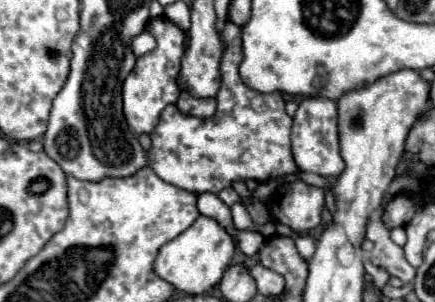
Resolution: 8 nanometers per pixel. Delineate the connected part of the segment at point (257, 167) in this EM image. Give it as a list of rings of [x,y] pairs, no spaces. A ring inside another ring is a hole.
[[[225,20],[223,28],[223,40],[227,42],[227,50],[221,60],[221,88],[217,96],[217,112],[211,118],[199,118],[199,116],[185,116],[177,110],[175,104],[169,104],[161,116],[159,124],[153,128],[151,136],[151,150],[147,152],[149,166],[153,172],[167,184],[173,184],[177,188],[183,188],[193,194],[203,194],[203,192],[221,192],[235,180],[257,180],[257,182],[267,182],[271,178],[281,178],[289,174],[297,174],[299,168],[291,156],[291,144],[289,144],[289,134],[291,134],[291,124],[293,120],[285,112],[285,100],[281,92],[269,92],[261,94],[251,90],[239,76],[239,64],[243,62],[243,48],[241,48],[241,28],[237,24],[231,24],[231,20]],[[241,94],[255,94],[255,106],[249,102],[241,102]]]

